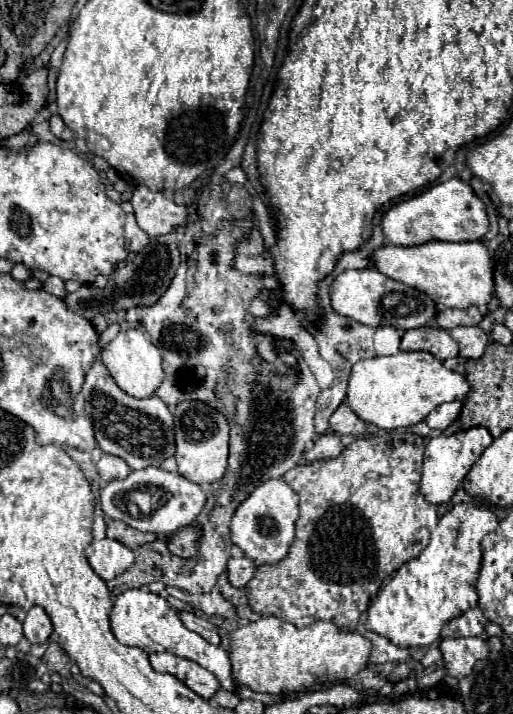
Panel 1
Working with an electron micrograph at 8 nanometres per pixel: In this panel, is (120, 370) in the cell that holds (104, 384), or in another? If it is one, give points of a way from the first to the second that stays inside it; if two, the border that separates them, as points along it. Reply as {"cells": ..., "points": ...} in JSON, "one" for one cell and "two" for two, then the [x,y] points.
{"cells":"two","points":[[101,360],[102,365],[106,367],[108,373],[116,381],[116,385],[122,391],[128,393],[128,395],[138,399],[145,399],[155,394]]}

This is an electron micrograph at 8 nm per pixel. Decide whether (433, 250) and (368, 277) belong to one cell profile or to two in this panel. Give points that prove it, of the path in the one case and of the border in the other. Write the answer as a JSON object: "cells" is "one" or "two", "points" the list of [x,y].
{"cells":"two","points":[[374,266],[382,275],[387,275],[390,279],[395,279],[400,283],[404,283],[404,285],[408,285],[408,287],[416,288]]}

